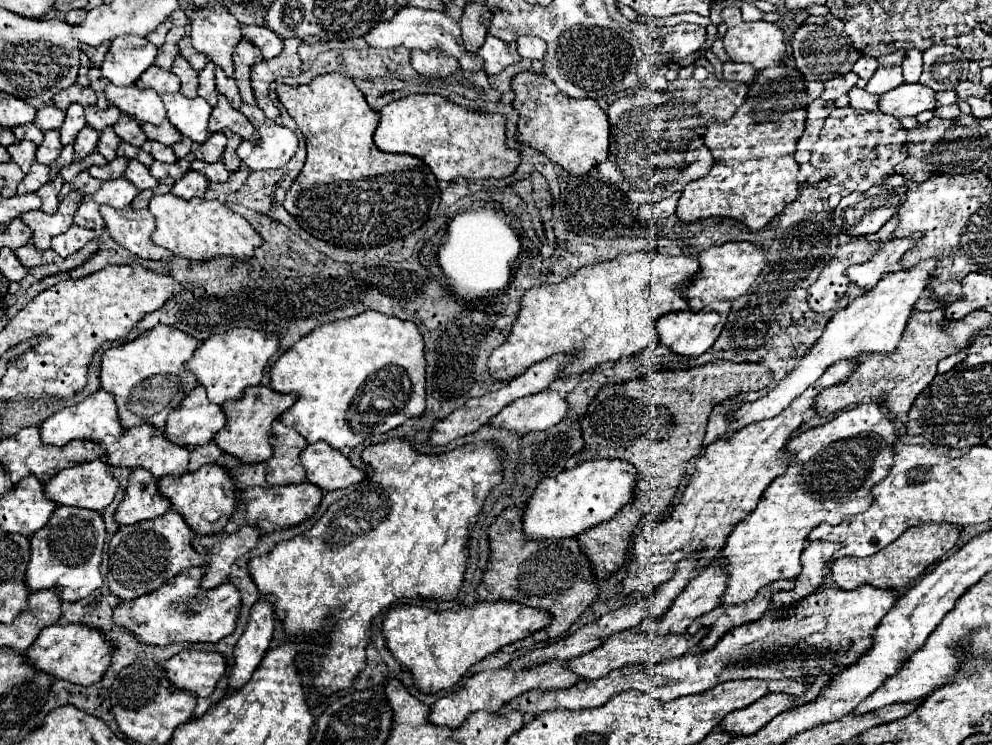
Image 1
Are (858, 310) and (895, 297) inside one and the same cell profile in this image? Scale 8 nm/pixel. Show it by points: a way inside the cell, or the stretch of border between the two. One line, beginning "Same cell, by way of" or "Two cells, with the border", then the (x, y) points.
Same cell, by way of (875, 302)

